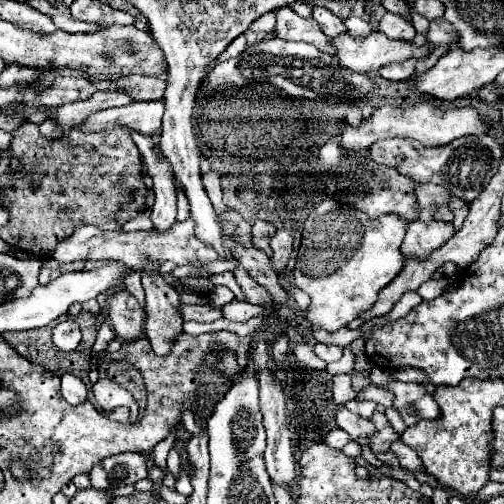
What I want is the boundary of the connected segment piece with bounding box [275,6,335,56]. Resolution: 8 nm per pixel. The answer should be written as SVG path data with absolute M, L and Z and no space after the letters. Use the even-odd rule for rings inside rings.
M283 6L275 12L277 12L277 26L275 26L277 38L293 40L293 42L309 42L331 56L335 54L335 48L331 46L331 38L327 38L323 30L319 30L319 24L313 18L305 20L297 16L289 6Z

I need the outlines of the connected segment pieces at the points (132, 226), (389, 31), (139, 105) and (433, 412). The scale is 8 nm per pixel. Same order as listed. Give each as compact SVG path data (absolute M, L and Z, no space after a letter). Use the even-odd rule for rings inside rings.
M147 210L141 212L135 220L127 222L127 226L123 226L125 232L147 230L147 228L151 228L151 220L149 220L149 212L147 212Z
M387 12L381 22L379 22L379 30L385 32L387 38L393 38L393 40L407 40L411 42L415 38L415 28L409 20L405 20L403 16L399 14L393 14L393 12Z
M131 102L121 108L111 110L99 110L99 114L91 114L81 130L101 130L101 128L119 128L119 126L131 126L131 130L139 130L141 134L149 134L159 138L161 134L161 118L163 118L163 102Z
M383 368L371 370L371 384L389 388L395 394L393 406L401 412L407 426L413 426L419 420L439 418L439 406L437 406L435 398L425 390L423 384L395 382L389 378L389 372Z

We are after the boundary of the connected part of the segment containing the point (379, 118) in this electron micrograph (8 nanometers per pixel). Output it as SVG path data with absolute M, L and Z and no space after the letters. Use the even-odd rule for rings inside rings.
M421 102L421 104L411 104L405 110L399 106L381 106L377 108L369 120L363 120L357 128L349 124L341 124L341 140L339 146L347 152L365 152L373 142L383 140L383 138L411 138L417 140L423 146L443 146L449 144L457 138L469 136L469 134L487 134L491 122L485 116L479 116L475 108L437 108L433 102Z

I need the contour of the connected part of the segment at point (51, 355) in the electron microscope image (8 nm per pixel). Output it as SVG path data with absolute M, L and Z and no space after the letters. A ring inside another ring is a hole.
M45 326L45 328L35 328L35 330L25 330L25 332L7 332L3 334L3 338L27 360L41 364L45 370L51 370L53 374L61 376L65 372L71 372L75 376L79 376L87 386L89 384L89 356L91 356L91 348L85 350L85 346L81 344L81 348L75 350L75 354L71 352L59 352L51 342L51 328L53 326ZM73 356L81 358L79 362L73 360Z

